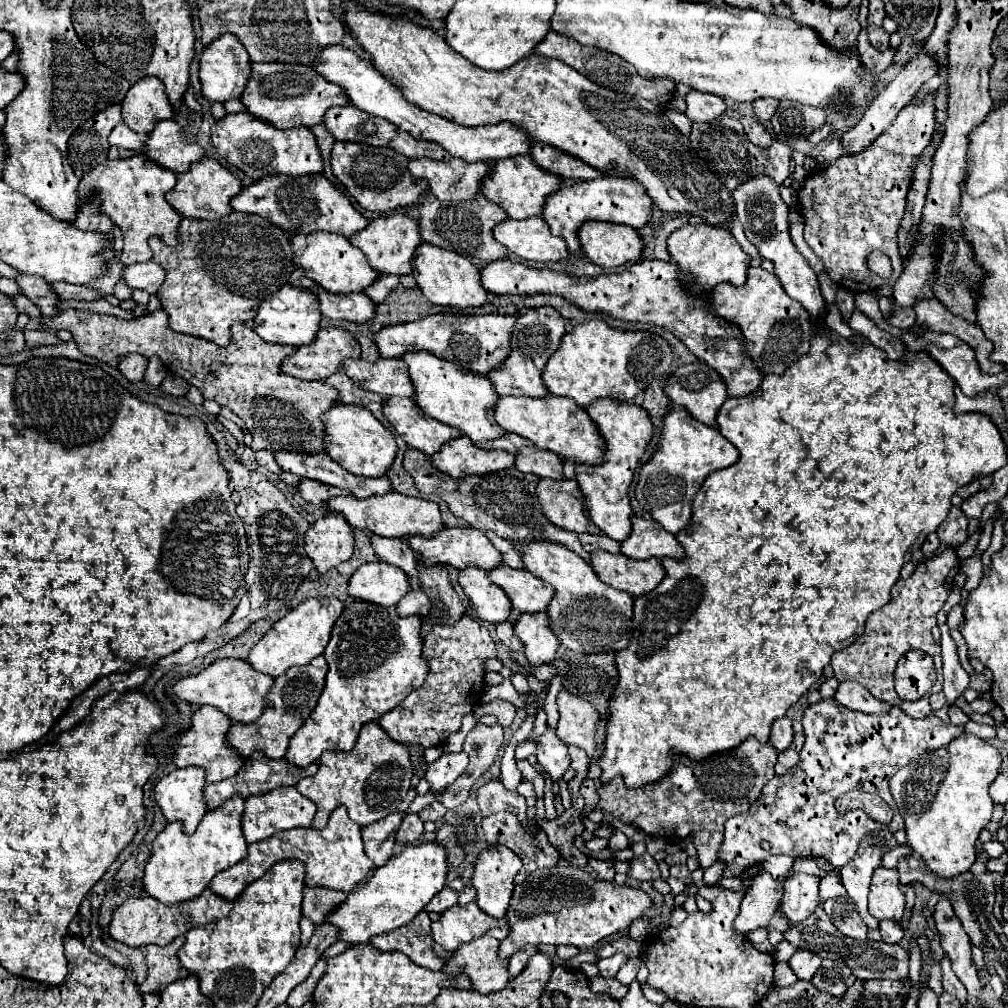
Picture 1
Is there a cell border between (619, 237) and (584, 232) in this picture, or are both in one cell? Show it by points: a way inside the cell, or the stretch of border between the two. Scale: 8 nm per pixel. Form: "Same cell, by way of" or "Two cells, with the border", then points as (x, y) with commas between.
Same cell, by way of (609, 231)

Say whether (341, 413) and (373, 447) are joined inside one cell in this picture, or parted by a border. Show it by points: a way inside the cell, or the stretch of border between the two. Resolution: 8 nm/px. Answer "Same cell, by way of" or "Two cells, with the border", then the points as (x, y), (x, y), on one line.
Same cell, by way of (363, 450)

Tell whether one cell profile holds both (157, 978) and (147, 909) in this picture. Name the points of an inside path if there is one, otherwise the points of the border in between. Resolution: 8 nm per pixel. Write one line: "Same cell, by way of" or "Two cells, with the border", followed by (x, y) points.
Two cells, with the border (145, 947), (150, 944), (165, 946), (166, 944), (172, 942), (172, 940), (175, 940), (178, 936), (185, 935)

